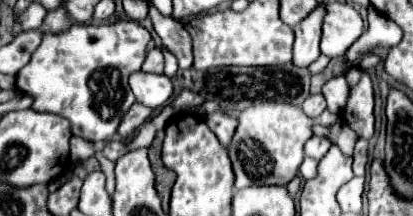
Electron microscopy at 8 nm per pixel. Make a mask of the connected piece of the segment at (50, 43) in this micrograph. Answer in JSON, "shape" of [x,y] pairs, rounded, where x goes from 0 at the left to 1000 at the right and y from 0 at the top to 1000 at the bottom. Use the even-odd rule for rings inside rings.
{"shape":[[[278,97],[278,116],[201,116],[177,106],[172,134],[153,162],[104,171],[99,208],[80,245],[65,310],[41,347],[41,412],[85,458],[80,505],[133,523],[172,569],[172,606],[186,634],[215,653],[264,653],[288,588],[298,523],[327,477],[327,449],[308,394],[308,366],[322,329],[337,329],[351,282],[351,218],[366,190],[366,162],[332,97]]]}

